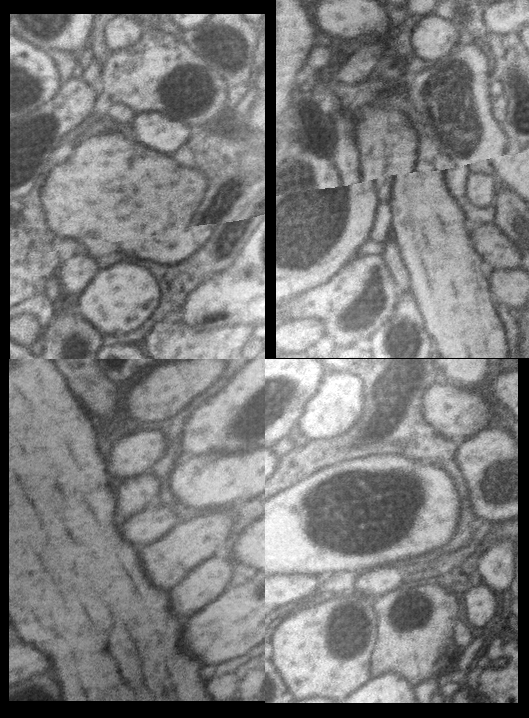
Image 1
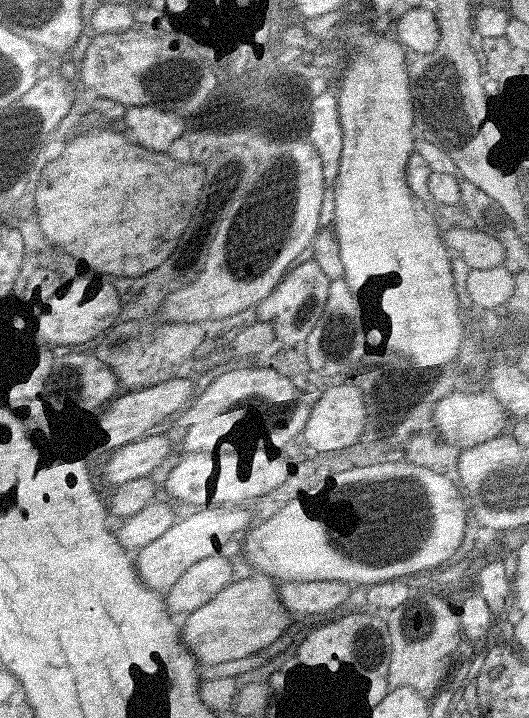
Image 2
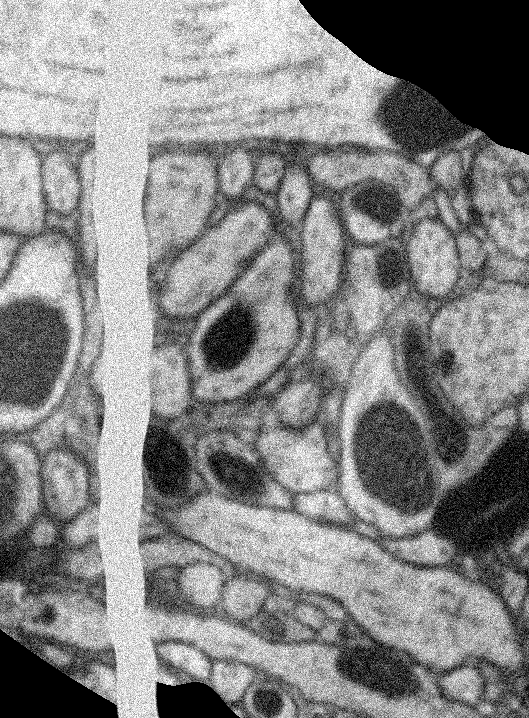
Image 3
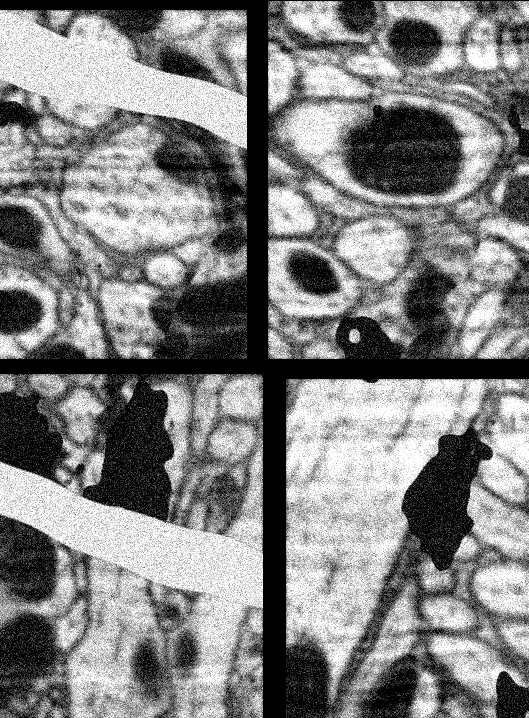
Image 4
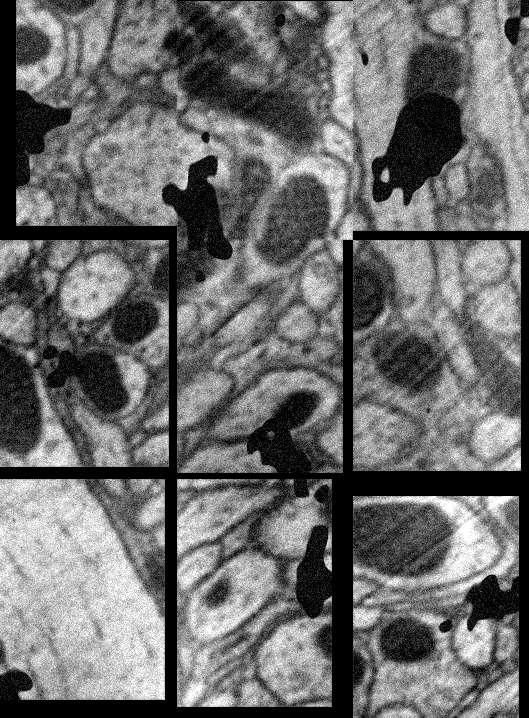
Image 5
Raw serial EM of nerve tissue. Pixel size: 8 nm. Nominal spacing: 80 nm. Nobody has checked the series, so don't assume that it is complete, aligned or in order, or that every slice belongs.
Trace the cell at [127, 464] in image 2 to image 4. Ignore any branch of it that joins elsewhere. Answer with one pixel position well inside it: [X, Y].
[448, 613]

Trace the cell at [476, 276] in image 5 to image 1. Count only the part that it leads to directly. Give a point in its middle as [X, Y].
[500, 252]

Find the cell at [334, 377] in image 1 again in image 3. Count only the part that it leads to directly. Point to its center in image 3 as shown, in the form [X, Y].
[158, 385]

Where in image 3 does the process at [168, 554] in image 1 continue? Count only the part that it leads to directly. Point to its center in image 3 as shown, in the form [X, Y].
[183, 172]

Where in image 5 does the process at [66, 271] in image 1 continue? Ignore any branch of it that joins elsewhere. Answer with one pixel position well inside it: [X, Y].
[63, 252]

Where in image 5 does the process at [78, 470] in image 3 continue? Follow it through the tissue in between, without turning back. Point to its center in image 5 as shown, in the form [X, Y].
[500, 434]

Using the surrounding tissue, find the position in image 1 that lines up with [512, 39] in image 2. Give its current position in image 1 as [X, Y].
[523, 35]

